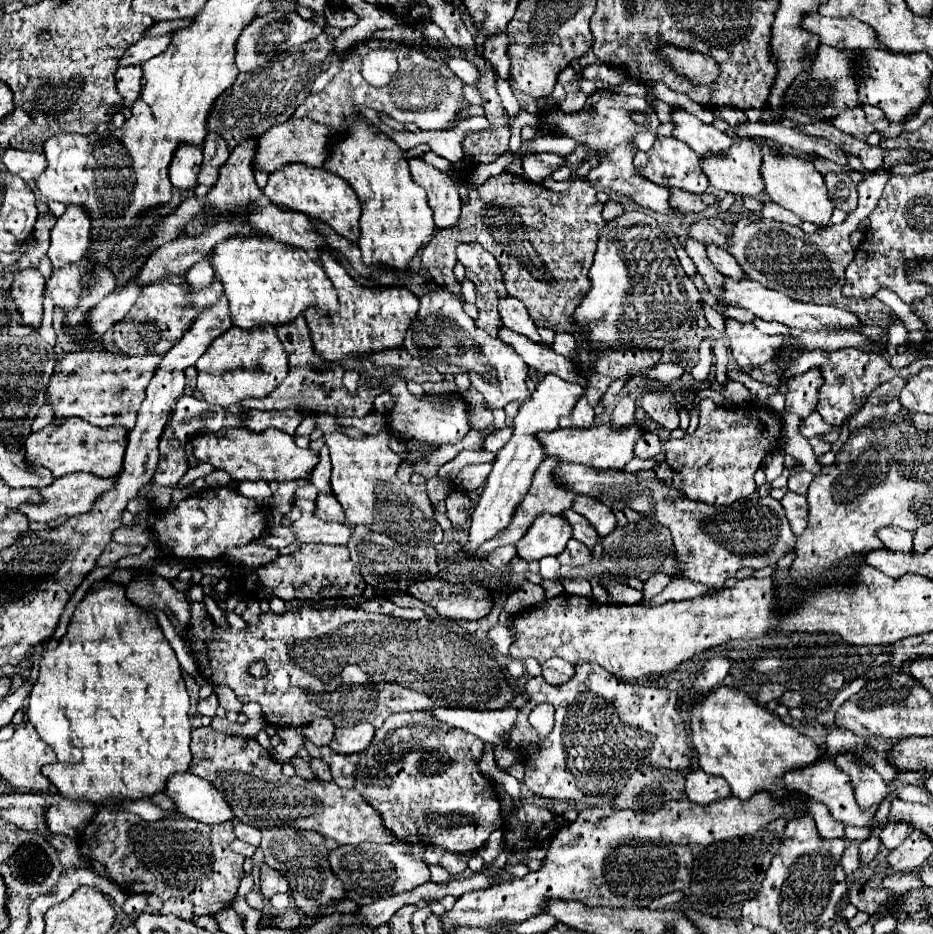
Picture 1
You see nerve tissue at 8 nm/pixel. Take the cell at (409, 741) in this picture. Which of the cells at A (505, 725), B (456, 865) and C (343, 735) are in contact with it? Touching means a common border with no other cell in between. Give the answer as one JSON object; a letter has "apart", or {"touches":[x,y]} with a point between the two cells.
{"A":{"touches":[457,727]},"B":{"touches":[456,852]},"C":{"touches":[353,753]}}

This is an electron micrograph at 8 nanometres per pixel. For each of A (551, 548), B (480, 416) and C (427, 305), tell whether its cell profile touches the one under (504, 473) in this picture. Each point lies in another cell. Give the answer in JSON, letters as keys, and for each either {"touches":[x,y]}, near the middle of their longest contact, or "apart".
{"A":"apart","B":"apart","C":{"touches":[529,397]}}

